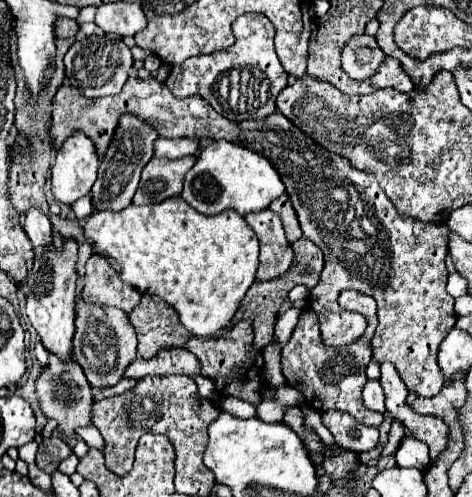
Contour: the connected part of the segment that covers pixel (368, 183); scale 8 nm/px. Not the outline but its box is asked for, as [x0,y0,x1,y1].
[50,76,456,398]

